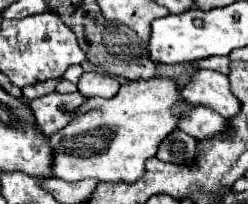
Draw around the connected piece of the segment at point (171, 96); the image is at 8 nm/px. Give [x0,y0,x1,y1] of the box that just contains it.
[48,77,182,183]

